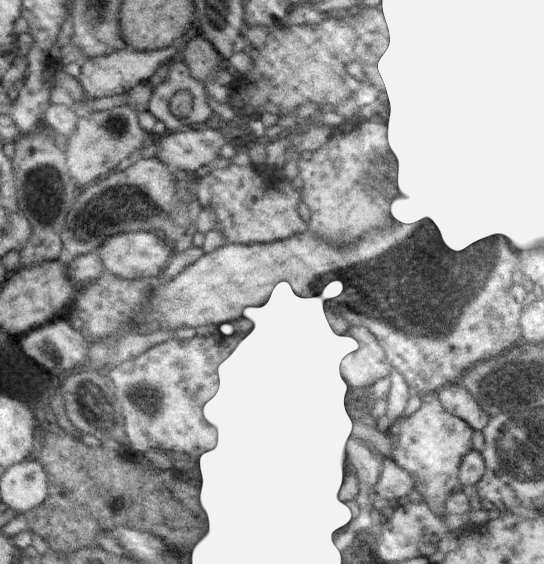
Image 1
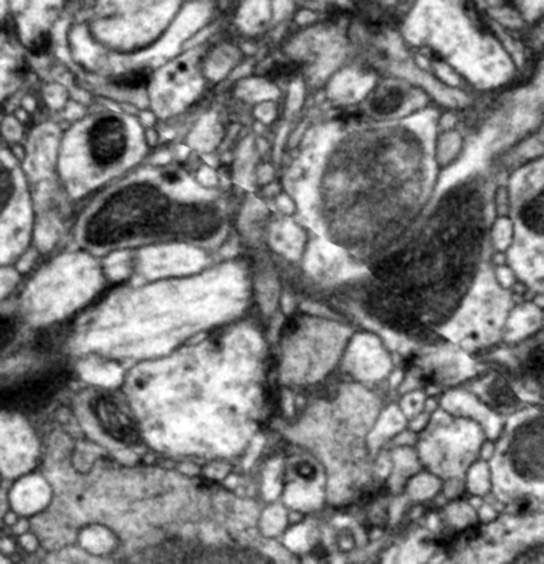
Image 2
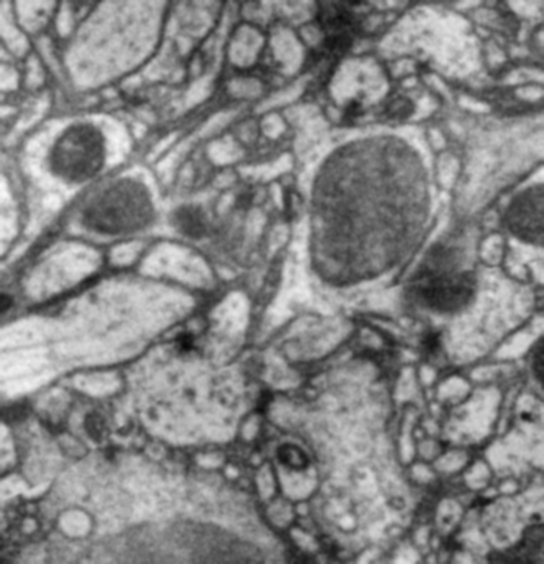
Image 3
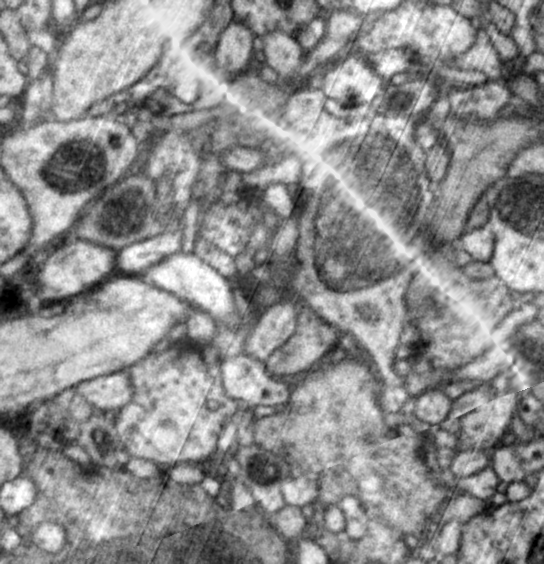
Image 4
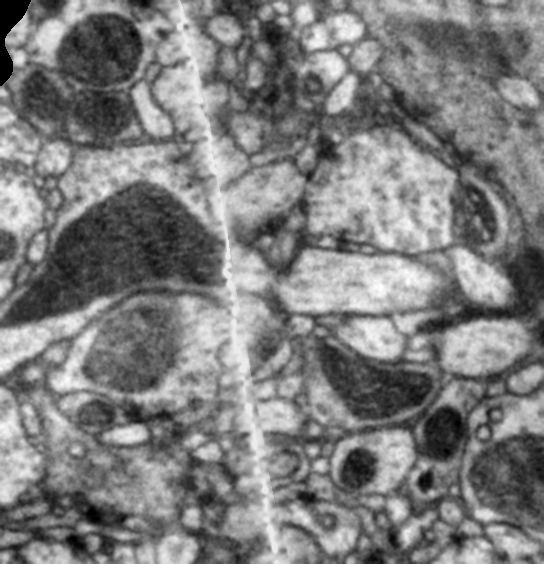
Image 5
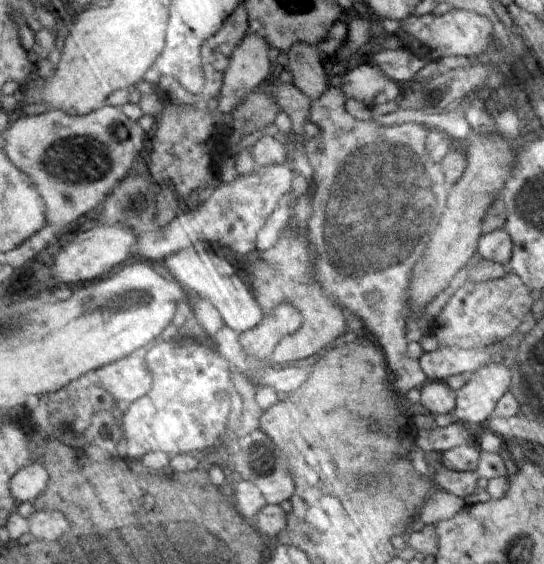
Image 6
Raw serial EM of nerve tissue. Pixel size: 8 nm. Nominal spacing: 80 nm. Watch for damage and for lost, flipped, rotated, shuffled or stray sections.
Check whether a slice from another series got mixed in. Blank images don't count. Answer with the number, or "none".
none

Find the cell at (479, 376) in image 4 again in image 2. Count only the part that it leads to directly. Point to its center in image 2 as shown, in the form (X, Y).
(524, 321)

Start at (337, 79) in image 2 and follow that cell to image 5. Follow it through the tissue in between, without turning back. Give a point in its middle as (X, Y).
(137, 432)

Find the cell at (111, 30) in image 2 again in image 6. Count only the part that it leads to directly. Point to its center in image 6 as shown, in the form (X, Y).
(110, 48)

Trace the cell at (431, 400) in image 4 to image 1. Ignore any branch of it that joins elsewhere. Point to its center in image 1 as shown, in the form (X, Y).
(456, 399)

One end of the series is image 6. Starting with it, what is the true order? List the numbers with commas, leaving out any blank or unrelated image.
6, 4, 3, 2, 5, 1

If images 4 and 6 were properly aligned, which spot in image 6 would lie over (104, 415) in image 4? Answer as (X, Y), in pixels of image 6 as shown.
(112, 404)

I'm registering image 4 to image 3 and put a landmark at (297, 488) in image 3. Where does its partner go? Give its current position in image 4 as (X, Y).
(305, 495)

